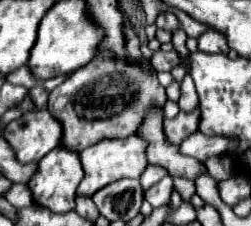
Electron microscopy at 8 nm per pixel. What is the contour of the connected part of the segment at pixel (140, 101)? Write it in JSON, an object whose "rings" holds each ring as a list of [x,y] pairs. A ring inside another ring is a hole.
{"rings":[[[96,55],[88,65],[84,65],[82,69],[74,71],[68,75],[68,79],[56,87],[52,93],[50,93],[50,99],[48,99],[48,111],[60,121],[62,125],[62,137],[60,137],[60,147],[64,149],[70,149],[70,151],[84,151],[86,147],[102,141],[102,139],[124,139],[124,137],[130,137],[134,135],[134,131],[138,129],[138,123],[142,121],[142,111],[146,111],[146,107],[152,107],[152,105],[164,105],[166,101],[166,91],[164,87],[158,83],[156,79],[156,73],[144,73],[140,69],[140,65],[136,63],[118,63],[114,59],[110,59],[110,55]],[[60,95],[68,95],[70,101],[66,105],[64,111],[54,111],[52,103],[60,97]]]}

